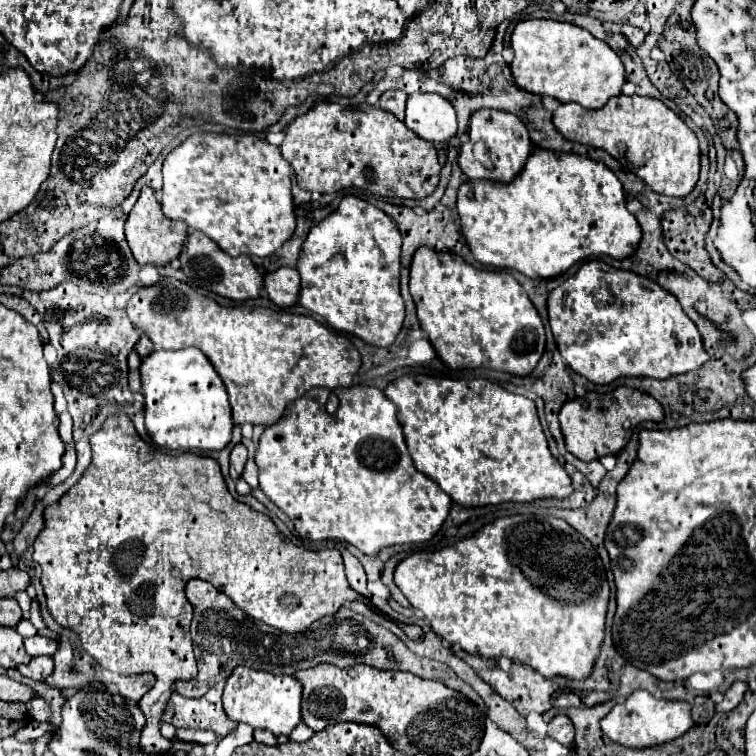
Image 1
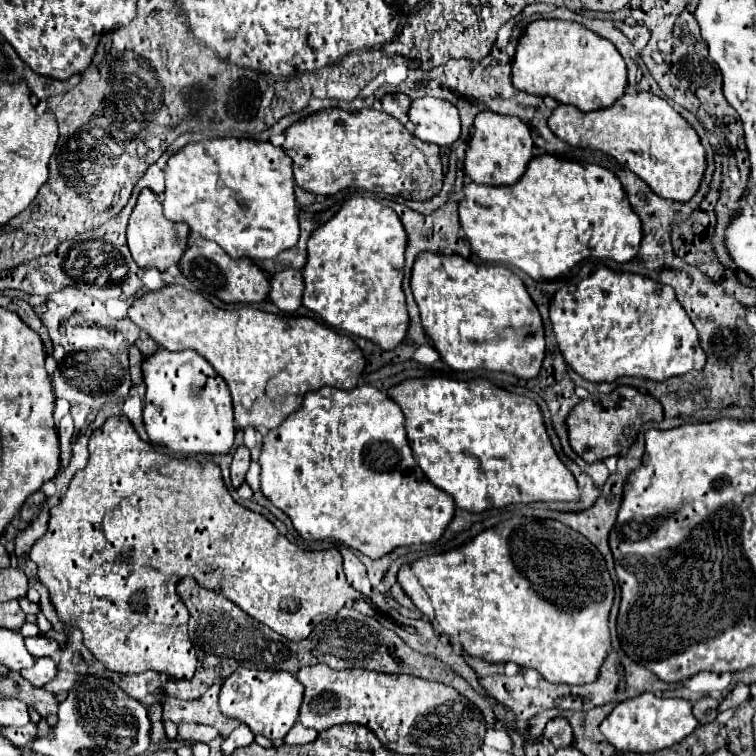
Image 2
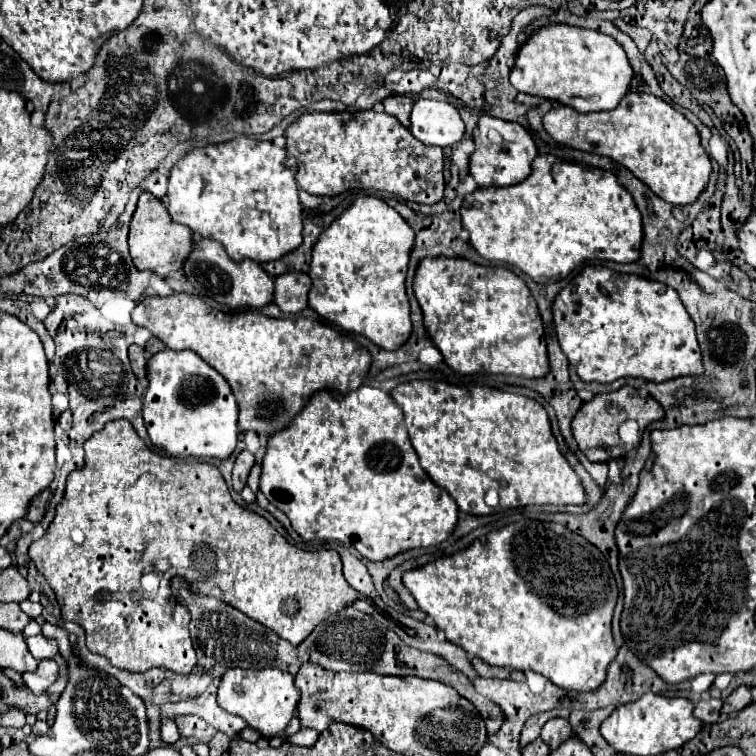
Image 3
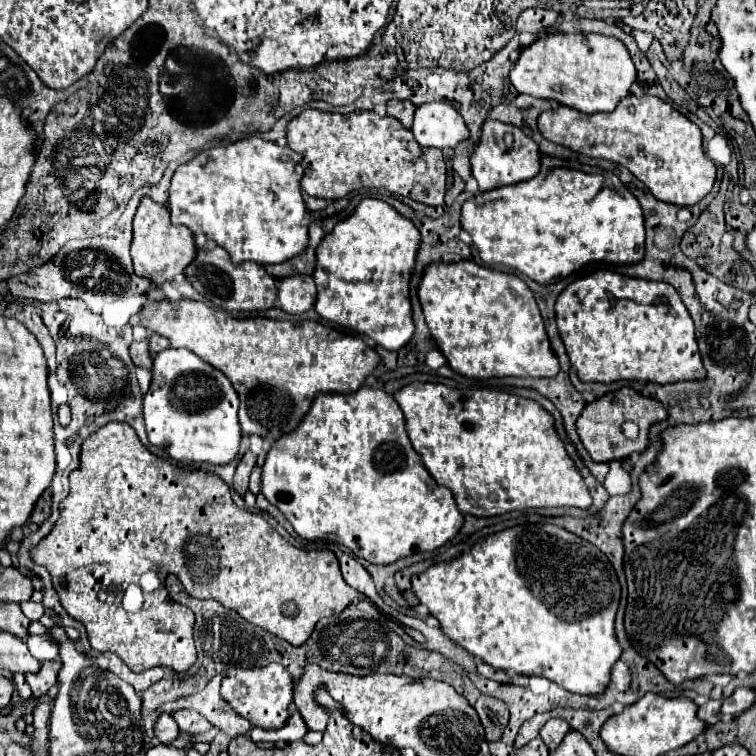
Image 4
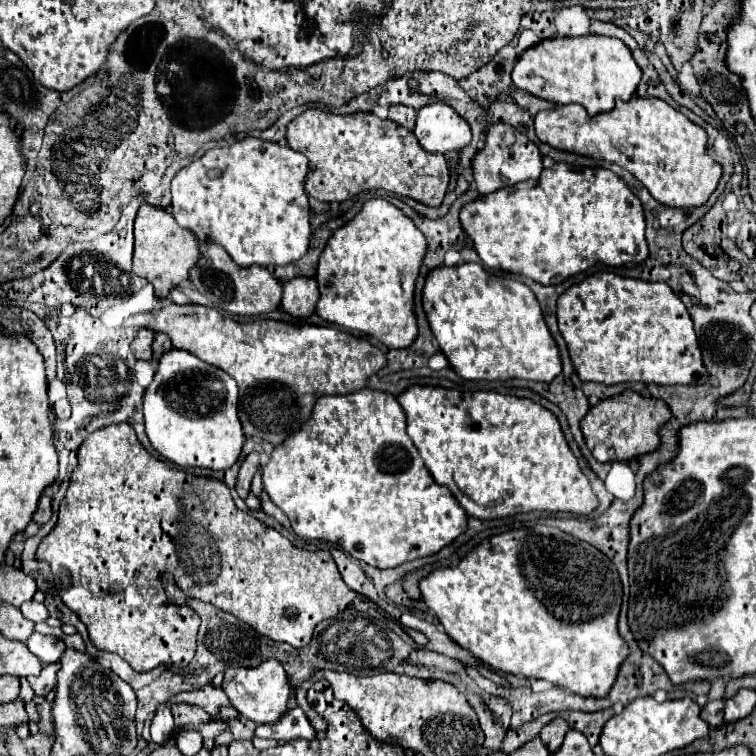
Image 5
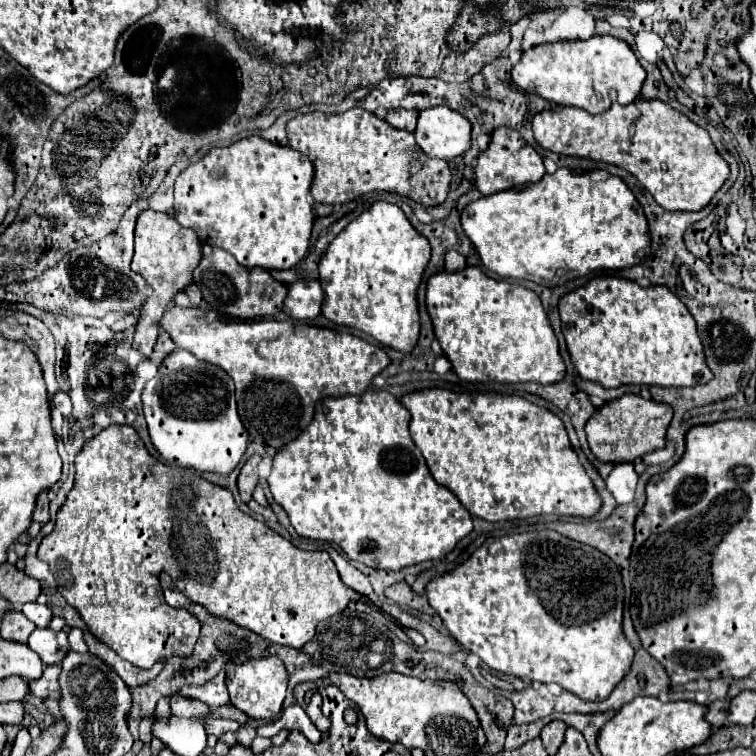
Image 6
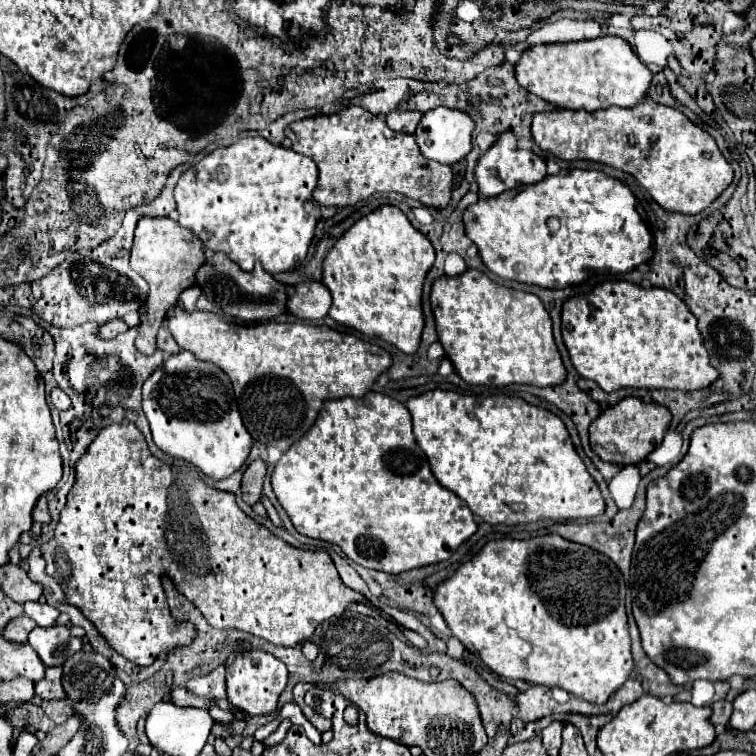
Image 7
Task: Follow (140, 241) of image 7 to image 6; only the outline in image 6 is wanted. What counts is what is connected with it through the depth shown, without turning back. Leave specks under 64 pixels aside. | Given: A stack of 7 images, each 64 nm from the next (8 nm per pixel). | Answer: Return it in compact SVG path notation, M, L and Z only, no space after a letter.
M144 210L136 222L136 250L132 258L132 270L138 272L154 290L150 300L144 302L134 334L134 348L146 358L152 354L156 338L160 334L160 318L168 308L174 294L182 292L192 282L192 272L202 260L200 240L194 230L182 228L170 214L156 214L154 210Z

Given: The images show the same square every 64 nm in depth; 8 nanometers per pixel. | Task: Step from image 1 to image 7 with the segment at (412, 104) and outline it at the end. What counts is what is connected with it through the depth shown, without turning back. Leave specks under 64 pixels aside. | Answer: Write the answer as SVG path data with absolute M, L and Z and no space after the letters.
M440 106L440 108L434 108L424 114L414 136L416 136L416 142L418 142L424 158L452 166L452 164L464 160L466 154L472 150L472 130L474 130L474 120L470 114L466 114L462 110L452 110L452 108Z

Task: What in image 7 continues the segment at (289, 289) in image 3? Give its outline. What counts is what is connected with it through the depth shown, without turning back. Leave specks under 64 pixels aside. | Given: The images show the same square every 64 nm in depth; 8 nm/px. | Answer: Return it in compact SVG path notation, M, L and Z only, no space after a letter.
M302 282L292 288L288 298L288 310L304 320L326 318L330 306L330 290L322 282Z

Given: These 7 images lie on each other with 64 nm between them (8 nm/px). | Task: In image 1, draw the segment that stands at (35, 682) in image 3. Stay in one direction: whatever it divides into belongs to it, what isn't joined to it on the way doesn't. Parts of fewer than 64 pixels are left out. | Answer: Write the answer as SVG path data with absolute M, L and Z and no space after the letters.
M50 656L32 658L32 662L28 666L18 666L18 672L32 680L46 680L52 674L52 670L54 670L54 662Z

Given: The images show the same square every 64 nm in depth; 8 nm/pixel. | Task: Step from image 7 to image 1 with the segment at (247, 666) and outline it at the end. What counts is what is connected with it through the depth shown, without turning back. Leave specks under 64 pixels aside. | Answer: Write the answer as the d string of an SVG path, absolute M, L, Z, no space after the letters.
M238 666L230 678L226 680L222 702L224 712L234 722L246 722L252 728L270 730L274 736L288 736L296 724L300 722L300 700L302 700L302 686L296 682L294 676L288 674L272 674L262 670L252 670Z

